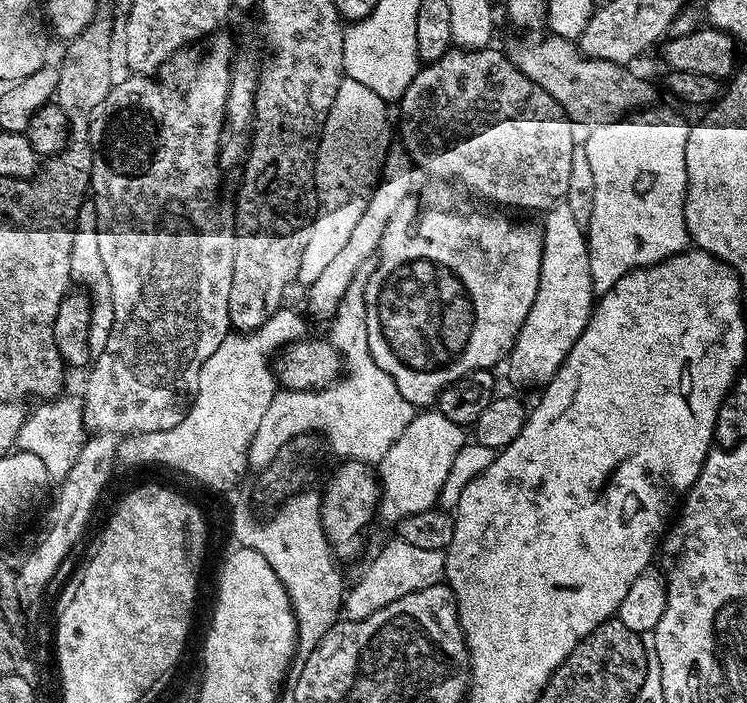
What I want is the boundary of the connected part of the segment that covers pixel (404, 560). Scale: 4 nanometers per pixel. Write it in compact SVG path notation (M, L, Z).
M392 538L373 558L360 581L347 589L342 605L343 615L350 620L370 618L370 614L382 610L382 606L390 606L390 602L398 602L398 598L406 594L414 594L418 590L426 590L426 586L441 583L444 580L444 557L444 552L418 550L418 546L410 546L410 542Z

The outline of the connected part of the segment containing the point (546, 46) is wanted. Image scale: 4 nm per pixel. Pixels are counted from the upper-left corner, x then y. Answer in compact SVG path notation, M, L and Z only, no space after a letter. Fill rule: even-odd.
M551 34L545 35L545 40L536 40L533 44L520 44L513 52L510 52L510 59L526 78L530 78L550 98L558 102L560 109L564 111L565 116L573 122L579 120L592 120L591 122L607 122L617 118L627 117L635 108L644 108L647 104L652 104L656 100L656 88L648 80L643 80L640 76L628 72L627 67L619 64L611 64L605 60L590 60L585 58L579 47L571 40L564 40L561 36Z

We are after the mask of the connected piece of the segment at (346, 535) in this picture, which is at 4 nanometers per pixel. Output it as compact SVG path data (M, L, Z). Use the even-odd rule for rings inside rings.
M347 459L330 478L324 492L321 493L320 517L323 518L324 533L328 536L337 559L354 557L360 550L362 534L375 518L381 488L375 471L370 470L365 461Z

